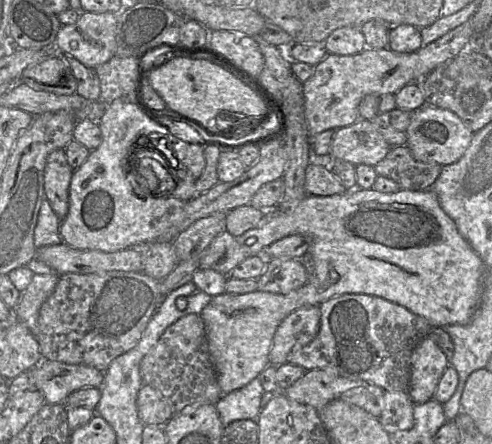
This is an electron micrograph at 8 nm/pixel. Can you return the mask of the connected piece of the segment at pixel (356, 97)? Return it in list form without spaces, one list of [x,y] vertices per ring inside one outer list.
[[[470,20],[451,30],[429,45],[410,53],[397,53],[388,48],[365,48],[354,55],[328,54],[314,67],[313,75],[303,83],[304,116],[309,135],[338,130],[356,123],[359,105],[367,95],[396,94],[406,85],[418,83],[439,66],[474,45],[474,30]]]

